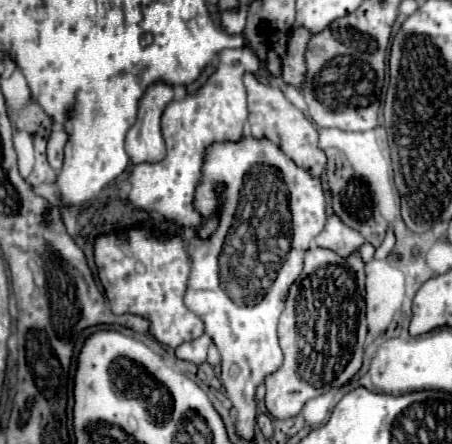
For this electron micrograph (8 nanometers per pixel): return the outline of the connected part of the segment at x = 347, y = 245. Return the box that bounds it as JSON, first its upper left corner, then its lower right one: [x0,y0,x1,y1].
[315,214,365,258]

